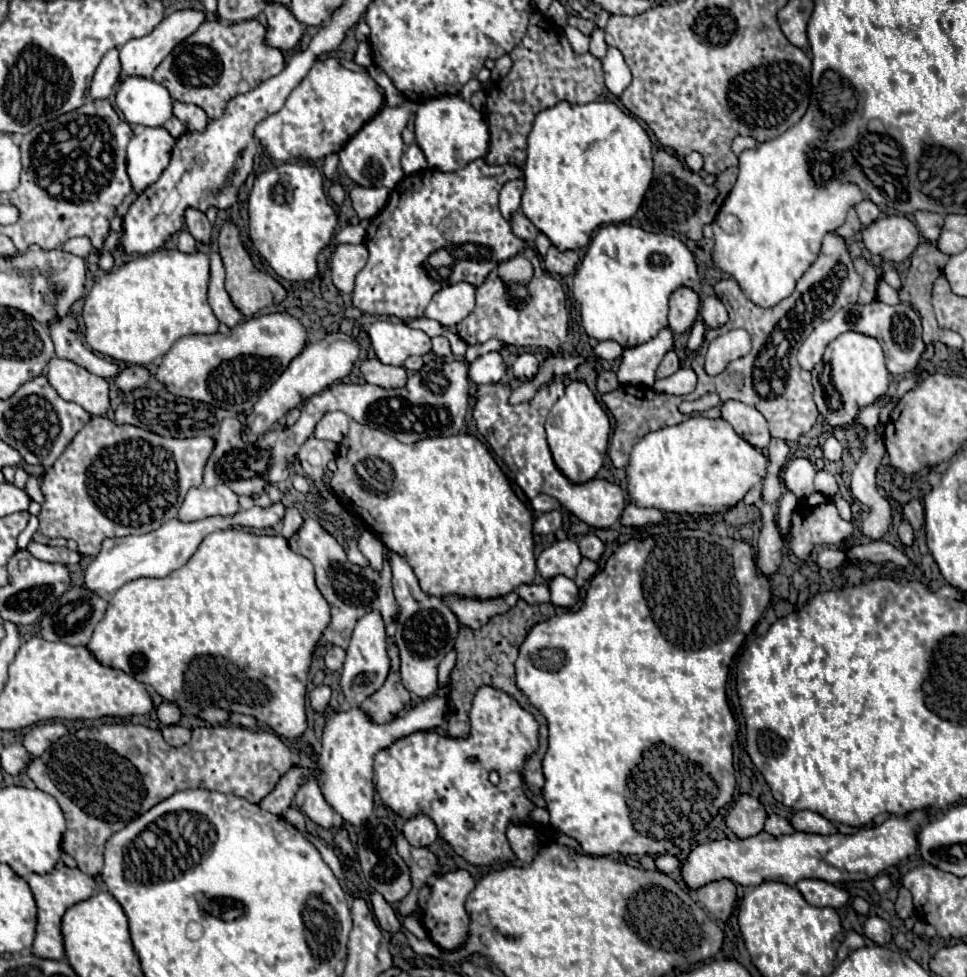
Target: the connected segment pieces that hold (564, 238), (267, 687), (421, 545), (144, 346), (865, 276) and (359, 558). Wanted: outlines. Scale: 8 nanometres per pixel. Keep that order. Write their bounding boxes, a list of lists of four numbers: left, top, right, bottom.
[[520,100,652,250],[88,528,330,742],[330,420,536,598],[82,248,220,366],[854,256,878,304],[348,540,368,566]]

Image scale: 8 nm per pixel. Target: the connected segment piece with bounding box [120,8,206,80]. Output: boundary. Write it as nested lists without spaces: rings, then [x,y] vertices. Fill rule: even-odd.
[[[182,8],[182,10],[176,10],[176,12],[168,14],[168,16],[166,16],[150,34],[146,34],[144,38],[130,40],[128,44],[124,44],[122,50],[120,50],[120,62],[122,62],[120,80],[124,80],[124,76],[144,76],[144,78],[150,78],[152,72],[156,70],[156,66],[172,52],[172,48],[174,48],[176,44],[180,44],[184,38],[188,38],[190,34],[194,34],[204,20],[206,20],[206,14],[204,14],[202,10]]]

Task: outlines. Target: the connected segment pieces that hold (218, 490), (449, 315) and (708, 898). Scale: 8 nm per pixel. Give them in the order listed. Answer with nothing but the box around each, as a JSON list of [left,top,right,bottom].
[[178,486,240,522],[424,282,474,328],[698,878,736,920]]

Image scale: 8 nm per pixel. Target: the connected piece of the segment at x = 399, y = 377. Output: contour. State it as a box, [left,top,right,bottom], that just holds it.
[360,358,408,388]

